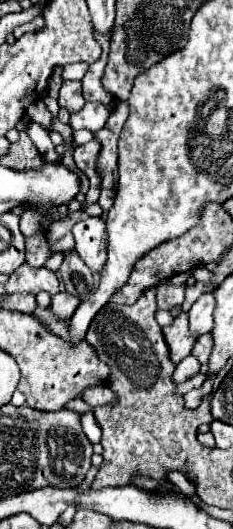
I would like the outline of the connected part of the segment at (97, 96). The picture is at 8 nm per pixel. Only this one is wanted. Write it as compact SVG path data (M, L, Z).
M95 32L97 42L103 46L103 56L89 66L87 74L83 76L81 84L83 84L83 96L87 102L103 102L103 104L111 104L113 96L109 92L103 90L101 86L101 76L103 76L103 68L105 68L105 60L107 60L107 50L109 50L109 36L101 36Z

